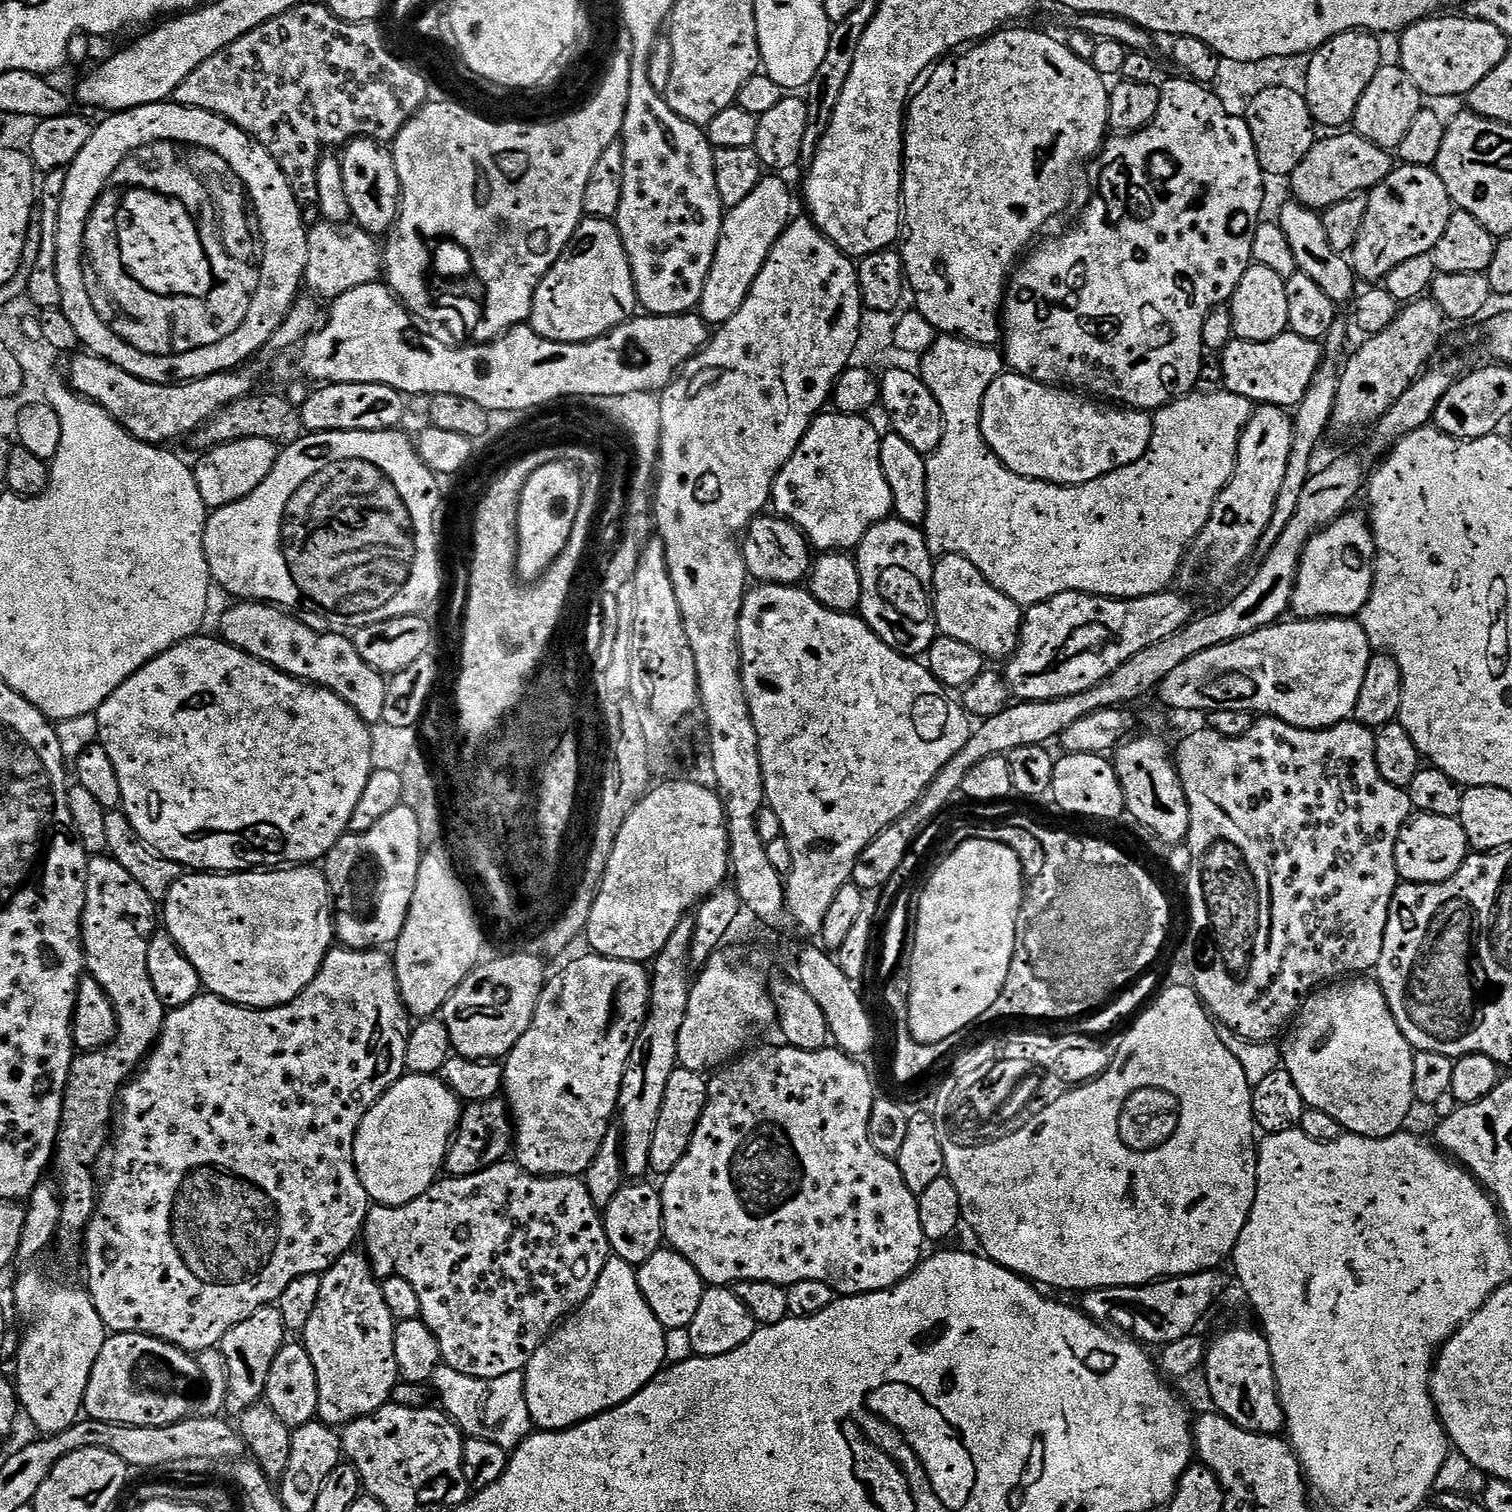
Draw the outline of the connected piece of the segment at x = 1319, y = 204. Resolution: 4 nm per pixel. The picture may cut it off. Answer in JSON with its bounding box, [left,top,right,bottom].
[1290,130,1394,210]

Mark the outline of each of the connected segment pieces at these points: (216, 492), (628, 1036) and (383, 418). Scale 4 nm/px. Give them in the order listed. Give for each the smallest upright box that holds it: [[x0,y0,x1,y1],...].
[[194,438,277,510],[502,955,652,1176],[299,384,406,432]]

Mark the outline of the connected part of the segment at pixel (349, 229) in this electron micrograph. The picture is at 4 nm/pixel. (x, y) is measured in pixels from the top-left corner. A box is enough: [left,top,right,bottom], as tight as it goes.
[304,220,382,300]

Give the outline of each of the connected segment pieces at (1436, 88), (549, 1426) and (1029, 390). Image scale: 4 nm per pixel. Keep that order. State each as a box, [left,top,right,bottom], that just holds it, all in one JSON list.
[[1398,14,1510,97],[524,1258,668,1430],[980,370,1153,485]]

